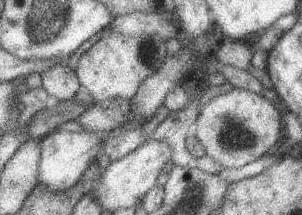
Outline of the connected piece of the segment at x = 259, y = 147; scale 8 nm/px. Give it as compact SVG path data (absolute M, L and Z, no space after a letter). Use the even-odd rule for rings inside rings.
M243 88L218 94L206 101L192 127L196 139L204 147L204 154L222 168L238 169L252 163L276 145L282 128L282 116L273 102Z

